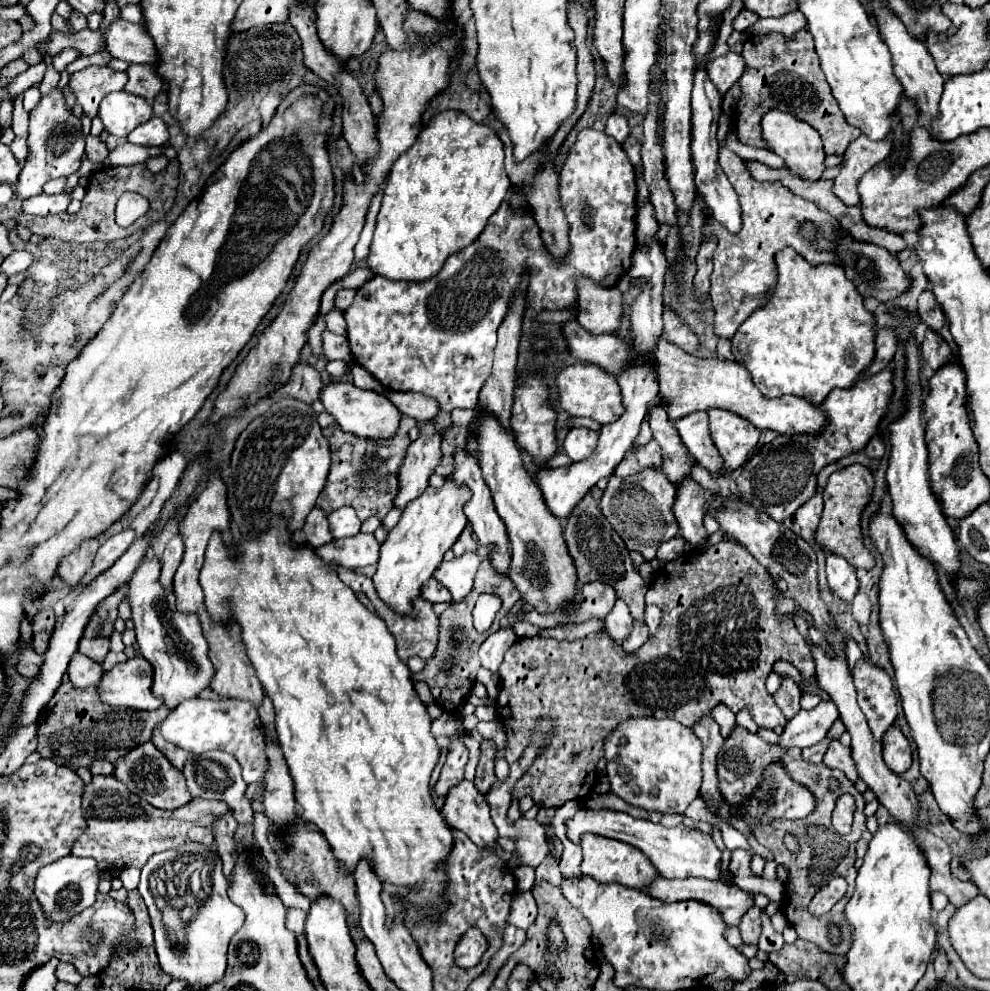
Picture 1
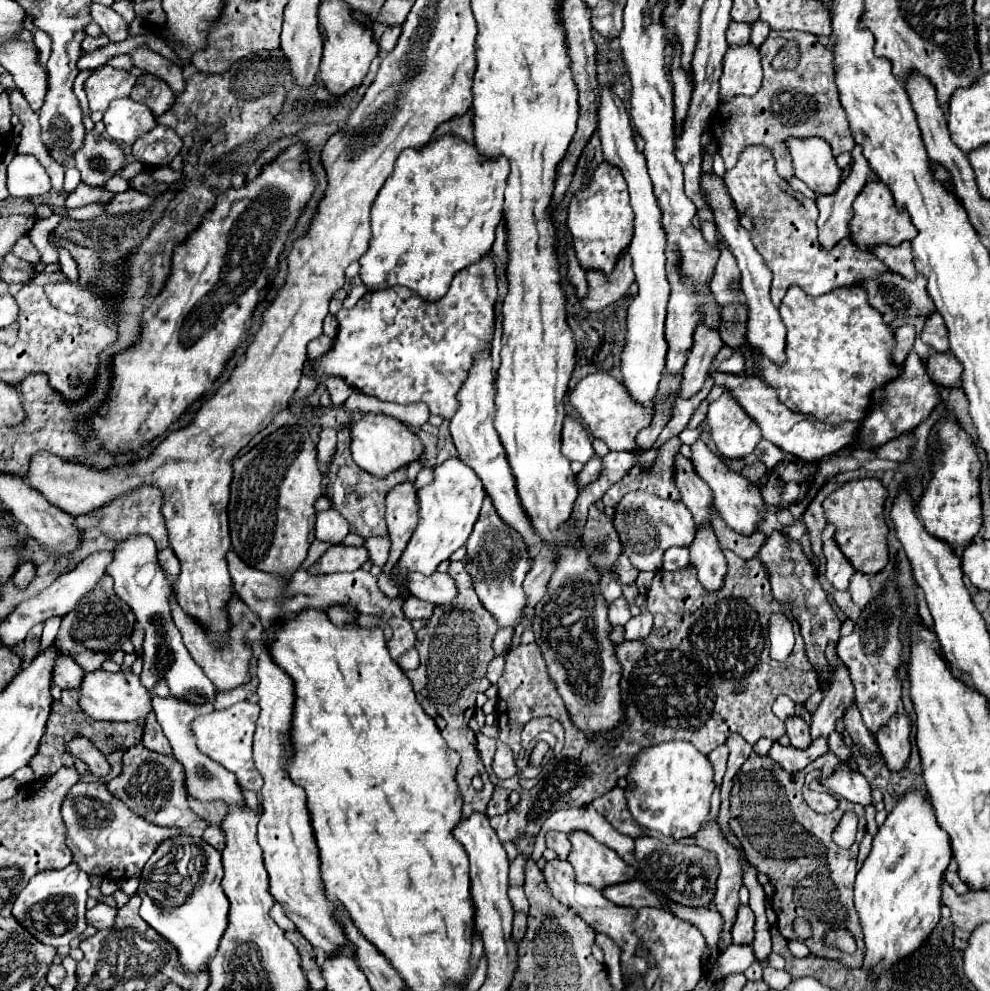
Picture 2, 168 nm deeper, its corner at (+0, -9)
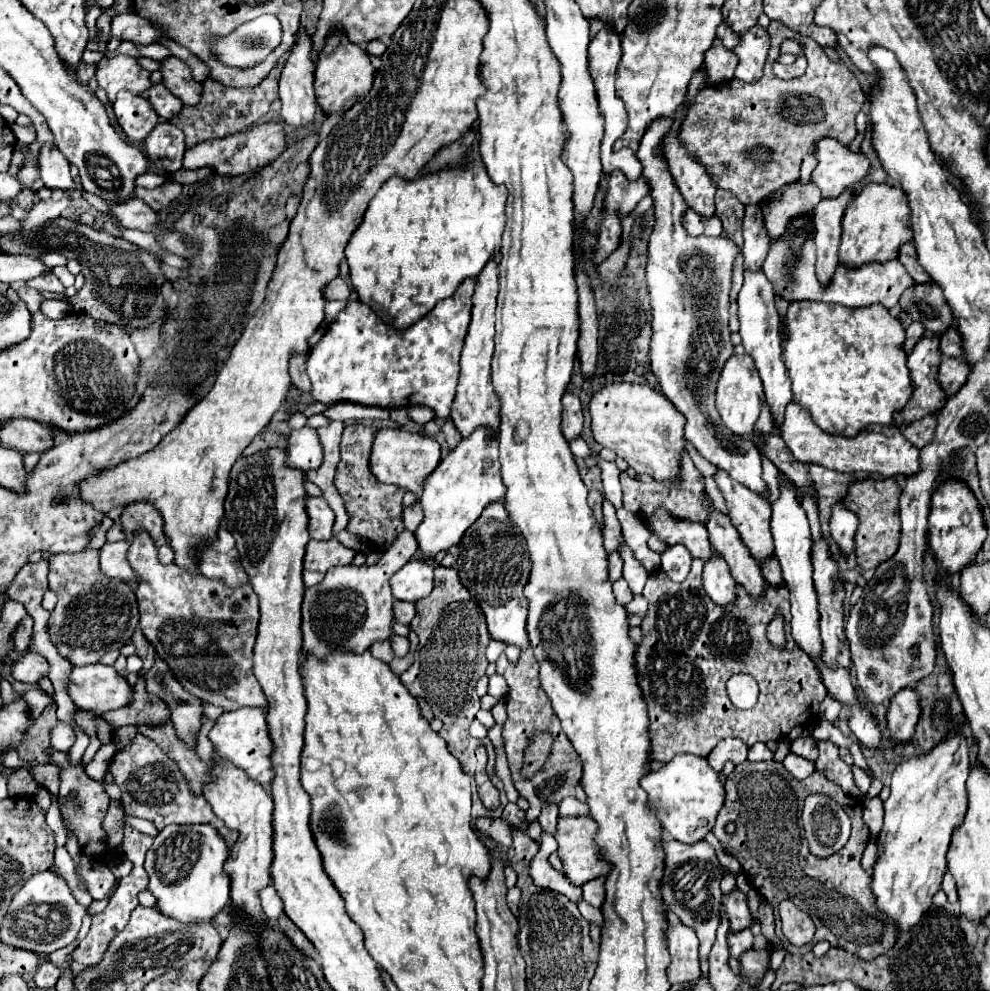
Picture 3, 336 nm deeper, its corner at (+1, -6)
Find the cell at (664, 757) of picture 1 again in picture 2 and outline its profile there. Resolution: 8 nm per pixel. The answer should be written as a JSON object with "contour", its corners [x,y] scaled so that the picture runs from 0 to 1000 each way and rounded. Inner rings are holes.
{"contour":[[[679,748],[679,750],[671,750],[659,756],[651,756],[642,770],[636,774],[634,780],[634,794],[632,794],[632,806],[634,806],[634,816],[638,820],[638,824],[659,837],[659,839],[667,839],[671,845],[679,845],[679,847],[689,847],[689,845],[697,845],[701,841],[705,841],[705,837],[709,835],[709,830],[715,824],[717,818],[717,804],[723,796],[721,790],[721,780],[719,780],[719,772],[715,768],[713,762],[709,762],[699,750],[689,750],[689,748]]]}

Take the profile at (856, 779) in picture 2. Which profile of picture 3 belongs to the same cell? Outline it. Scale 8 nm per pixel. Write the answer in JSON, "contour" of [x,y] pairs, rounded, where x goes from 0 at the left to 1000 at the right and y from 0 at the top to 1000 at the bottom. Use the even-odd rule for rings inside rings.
{"contour":[[[890,805],[872,807],[872,827],[878,834],[880,842],[888,844],[888,838],[892,834],[892,809],[890,809]]]}

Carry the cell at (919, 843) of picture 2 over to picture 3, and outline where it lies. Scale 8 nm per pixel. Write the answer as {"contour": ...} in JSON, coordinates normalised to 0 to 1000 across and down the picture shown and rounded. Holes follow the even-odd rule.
{"contour":[[[967,739],[938,761],[910,769],[902,779],[900,803],[894,807],[894,829],[886,846],[886,870],[882,872],[878,894],[884,904],[884,916],[904,932],[906,940],[920,938],[951,898],[961,840],[973,829],[977,817],[975,787],[981,775],[979,759],[977,745]]]}

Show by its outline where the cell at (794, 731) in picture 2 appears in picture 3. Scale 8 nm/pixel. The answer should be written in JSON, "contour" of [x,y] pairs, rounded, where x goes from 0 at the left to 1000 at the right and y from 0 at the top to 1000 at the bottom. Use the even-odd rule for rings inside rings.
{"contour":[[[807,743],[805,747],[799,749],[799,759],[815,767],[825,767],[825,749],[819,743]]]}

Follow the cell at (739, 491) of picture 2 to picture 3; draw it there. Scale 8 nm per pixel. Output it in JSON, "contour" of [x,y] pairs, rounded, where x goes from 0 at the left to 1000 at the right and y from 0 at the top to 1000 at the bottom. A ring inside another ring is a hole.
{"contour":[[[726,474],[720,478],[720,484],[724,486],[724,492],[728,494],[730,503],[732,503],[732,509],[734,509],[734,515],[736,515],[736,523],[740,527],[740,531],[746,535],[748,539],[748,545],[755,549],[759,561],[763,565],[773,565],[781,559],[781,543],[779,543],[779,533],[777,533],[777,527],[779,527],[779,509],[775,507],[775,503],[771,503],[769,498],[763,498],[761,494],[755,494],[751,488],[742,486],[734,476]]]}

